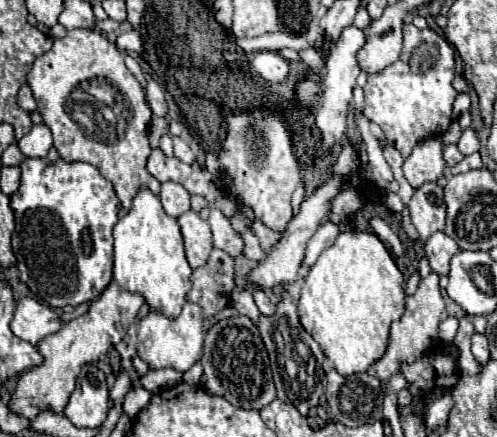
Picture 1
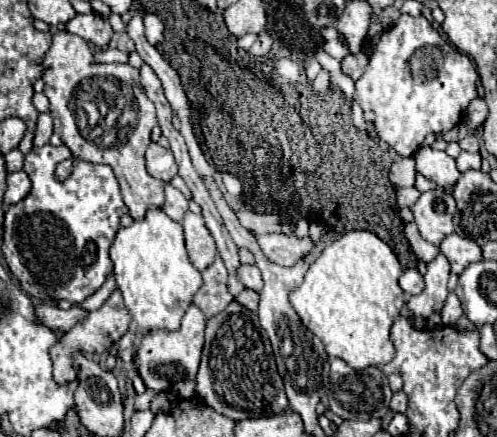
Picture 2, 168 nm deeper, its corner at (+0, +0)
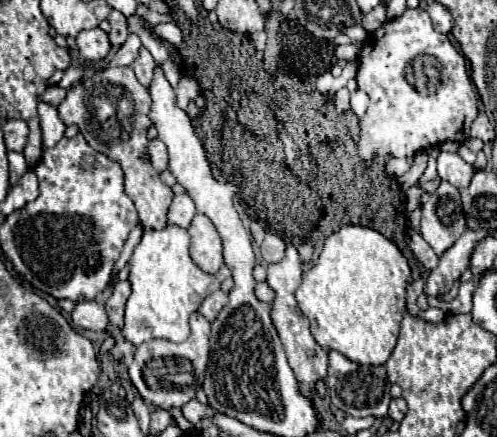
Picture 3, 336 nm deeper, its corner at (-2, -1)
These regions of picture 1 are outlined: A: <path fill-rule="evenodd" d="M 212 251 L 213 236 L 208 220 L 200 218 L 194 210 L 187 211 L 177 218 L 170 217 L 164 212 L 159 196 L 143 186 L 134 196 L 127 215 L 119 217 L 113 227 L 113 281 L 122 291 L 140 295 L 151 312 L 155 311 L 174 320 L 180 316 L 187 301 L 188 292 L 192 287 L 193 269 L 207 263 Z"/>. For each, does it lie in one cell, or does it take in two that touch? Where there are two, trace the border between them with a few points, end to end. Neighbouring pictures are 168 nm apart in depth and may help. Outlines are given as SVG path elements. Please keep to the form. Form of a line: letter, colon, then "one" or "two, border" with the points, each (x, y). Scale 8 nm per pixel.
A: two, border (177, 218), (185, 257), (192, 269)

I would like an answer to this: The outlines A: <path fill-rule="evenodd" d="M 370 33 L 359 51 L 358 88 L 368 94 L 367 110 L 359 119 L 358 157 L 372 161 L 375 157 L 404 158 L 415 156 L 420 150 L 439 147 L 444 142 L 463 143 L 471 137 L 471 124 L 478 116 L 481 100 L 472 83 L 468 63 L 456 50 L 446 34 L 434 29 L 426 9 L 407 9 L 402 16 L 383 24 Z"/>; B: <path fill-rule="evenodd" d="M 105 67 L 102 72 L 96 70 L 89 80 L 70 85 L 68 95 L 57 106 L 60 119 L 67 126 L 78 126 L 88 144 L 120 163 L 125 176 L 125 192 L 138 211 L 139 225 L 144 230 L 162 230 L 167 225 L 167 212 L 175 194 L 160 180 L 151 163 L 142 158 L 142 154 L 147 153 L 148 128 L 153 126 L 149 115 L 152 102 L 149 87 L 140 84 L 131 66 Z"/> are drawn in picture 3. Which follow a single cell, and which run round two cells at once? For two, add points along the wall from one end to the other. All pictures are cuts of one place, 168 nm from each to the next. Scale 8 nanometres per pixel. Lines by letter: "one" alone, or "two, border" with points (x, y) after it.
A: one
B: one

